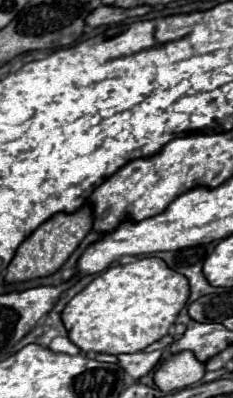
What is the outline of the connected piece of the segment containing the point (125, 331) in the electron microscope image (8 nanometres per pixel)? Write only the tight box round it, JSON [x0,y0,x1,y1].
[62,257,190,353]

